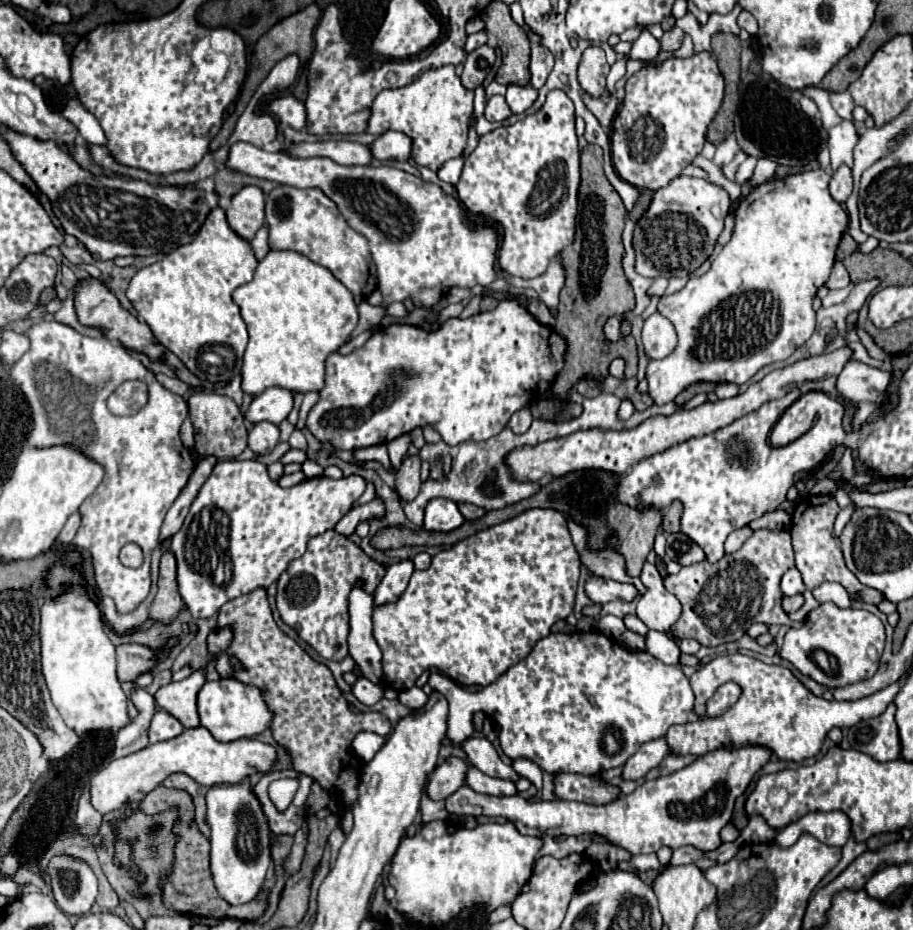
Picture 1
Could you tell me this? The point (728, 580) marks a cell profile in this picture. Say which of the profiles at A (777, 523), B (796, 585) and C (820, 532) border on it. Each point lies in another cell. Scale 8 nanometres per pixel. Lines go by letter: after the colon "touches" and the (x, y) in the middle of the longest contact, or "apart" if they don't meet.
A: touches (771, 530)
B: touches (780, 581)
C: touches (792, 547)

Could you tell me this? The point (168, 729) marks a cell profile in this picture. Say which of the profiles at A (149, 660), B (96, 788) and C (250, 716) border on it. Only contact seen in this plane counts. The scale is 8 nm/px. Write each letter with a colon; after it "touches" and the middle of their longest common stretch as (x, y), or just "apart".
A: apart
B: touches (167, 739)
C: apart

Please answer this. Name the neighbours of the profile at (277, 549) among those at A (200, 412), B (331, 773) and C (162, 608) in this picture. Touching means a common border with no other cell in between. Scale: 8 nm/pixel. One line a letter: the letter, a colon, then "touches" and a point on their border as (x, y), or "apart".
A: touches (226, 459)
B: touches (239, 596)
C: touches (176, 575)

